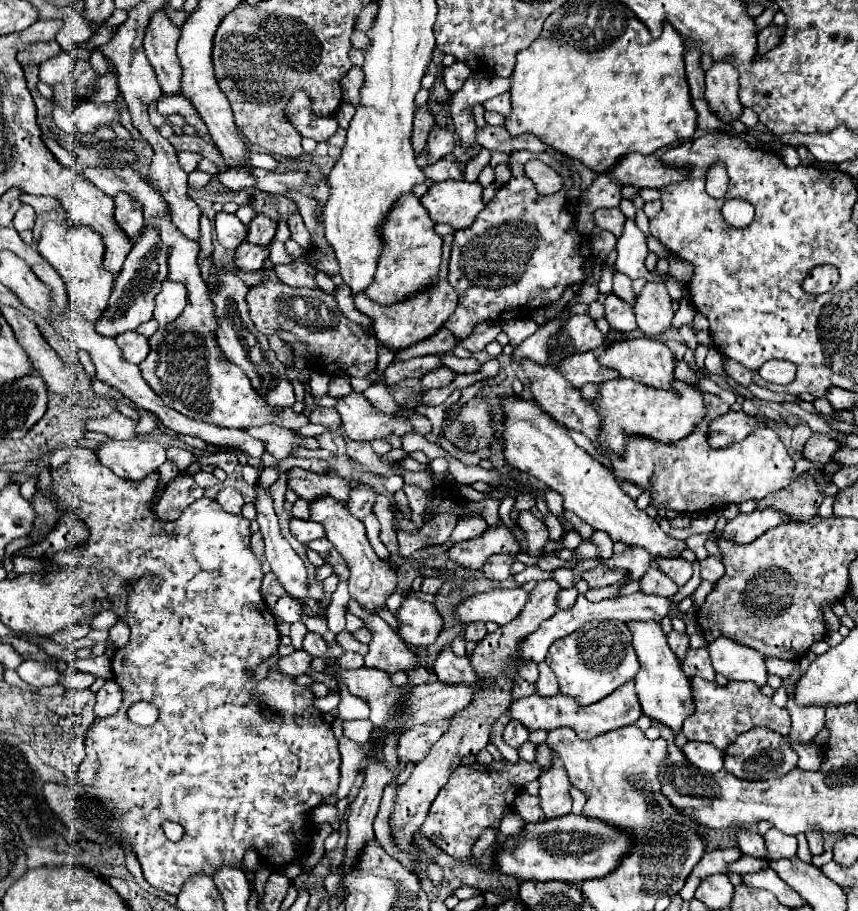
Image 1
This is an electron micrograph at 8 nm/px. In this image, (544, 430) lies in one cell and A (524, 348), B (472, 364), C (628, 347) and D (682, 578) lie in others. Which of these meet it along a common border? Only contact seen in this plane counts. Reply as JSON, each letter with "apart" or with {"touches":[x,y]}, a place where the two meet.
{"A":{"touches":[525,400]},"B":"apart","C":"apart","D":{"touches":[668,557]}}

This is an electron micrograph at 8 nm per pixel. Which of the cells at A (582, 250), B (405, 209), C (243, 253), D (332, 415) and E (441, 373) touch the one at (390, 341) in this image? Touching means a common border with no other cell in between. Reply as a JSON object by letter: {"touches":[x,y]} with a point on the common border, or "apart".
{"A":{"touches":[457,299]},"B":{"touches":[401,300]},"C":"apart","D":"apart","E":"apart"}

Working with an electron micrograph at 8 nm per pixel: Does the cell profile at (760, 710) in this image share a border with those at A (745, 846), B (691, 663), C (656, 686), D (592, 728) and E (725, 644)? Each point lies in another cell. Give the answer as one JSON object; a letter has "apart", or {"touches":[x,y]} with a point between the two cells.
{"A":"apart","B":{"touches":[702,678]},"C":{"touches":[692,703]},"D":"apart","E":{"touches":[746,681]}}

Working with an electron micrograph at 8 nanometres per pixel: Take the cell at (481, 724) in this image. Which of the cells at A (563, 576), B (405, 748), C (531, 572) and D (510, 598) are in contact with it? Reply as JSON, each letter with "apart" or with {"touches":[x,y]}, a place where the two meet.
{"A":{"touches":[557,582]},"B":{"touches":[430,750]},"C":{"touches":[544,580]},"D":{"touches":[518,614]}}

